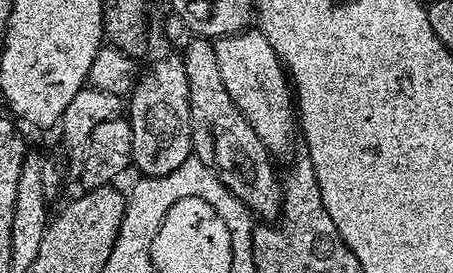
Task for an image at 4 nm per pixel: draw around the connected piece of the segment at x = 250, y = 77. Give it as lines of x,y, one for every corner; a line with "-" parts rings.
243,30
235,36
219,36
213,45
216,62
220,65
220,78
224,78
224,86
240,114
244,114
252,130
256,130
256,138
260,138
271,157
289,157
294,132
296,136
296,100
284,65
268,38
260,30

